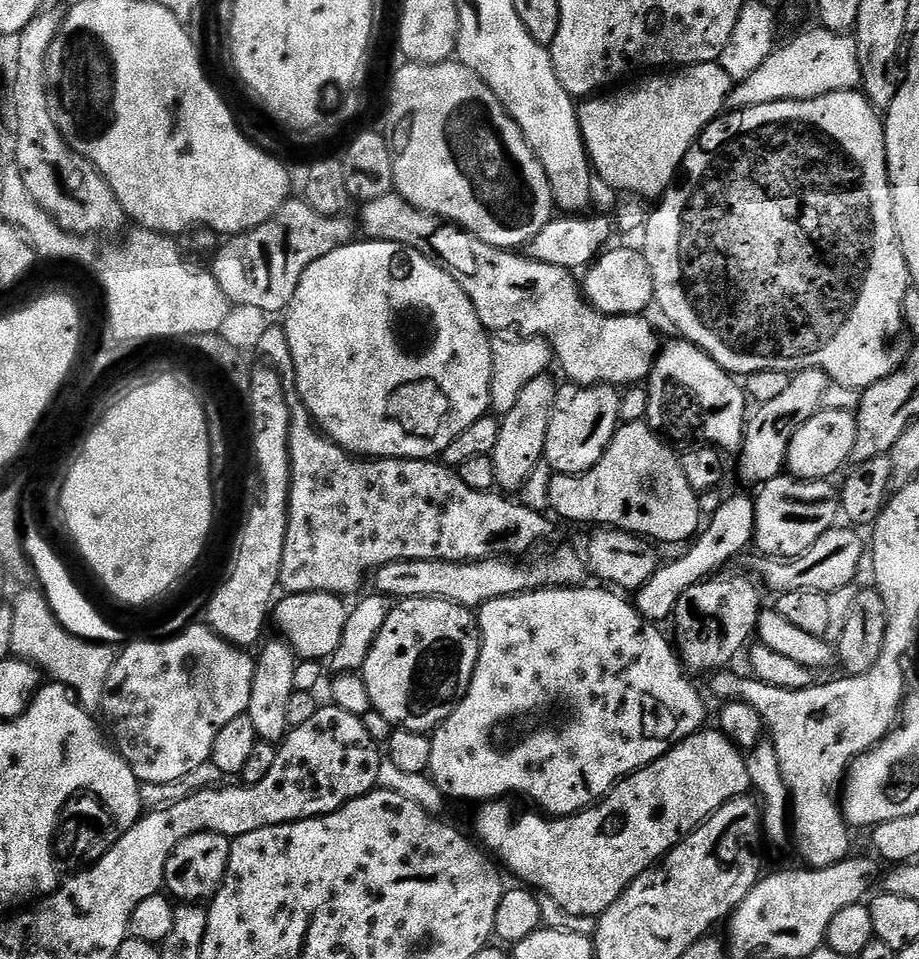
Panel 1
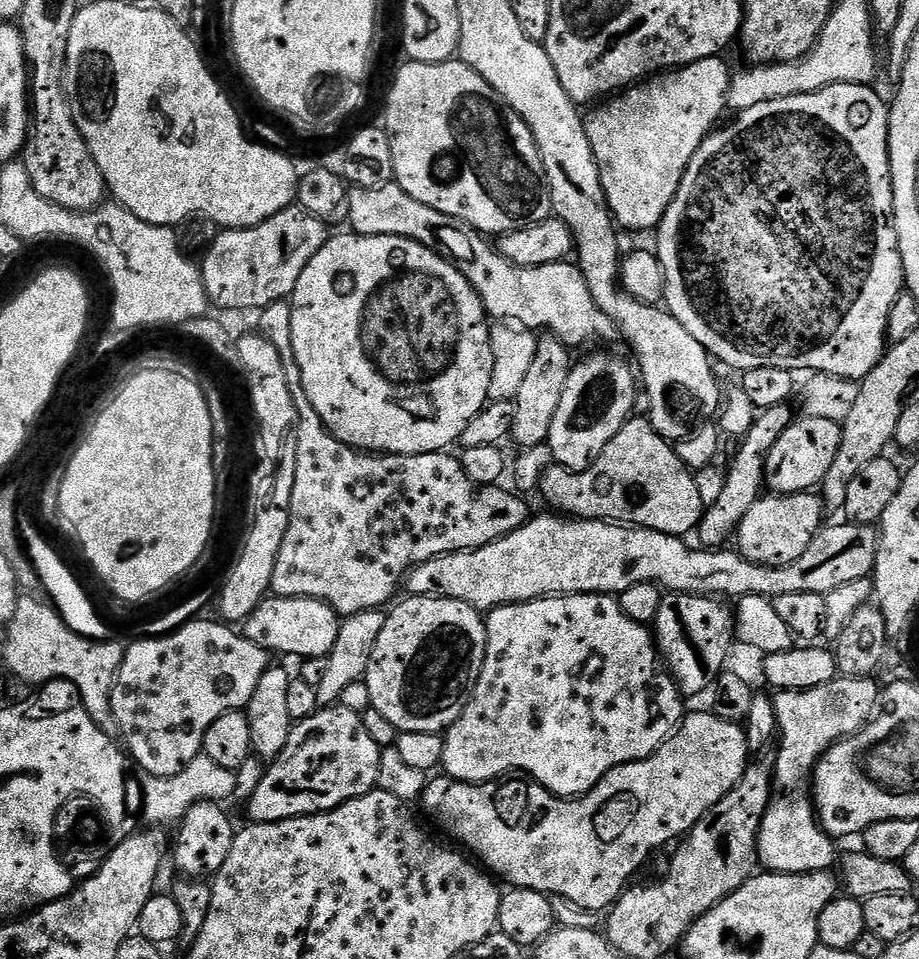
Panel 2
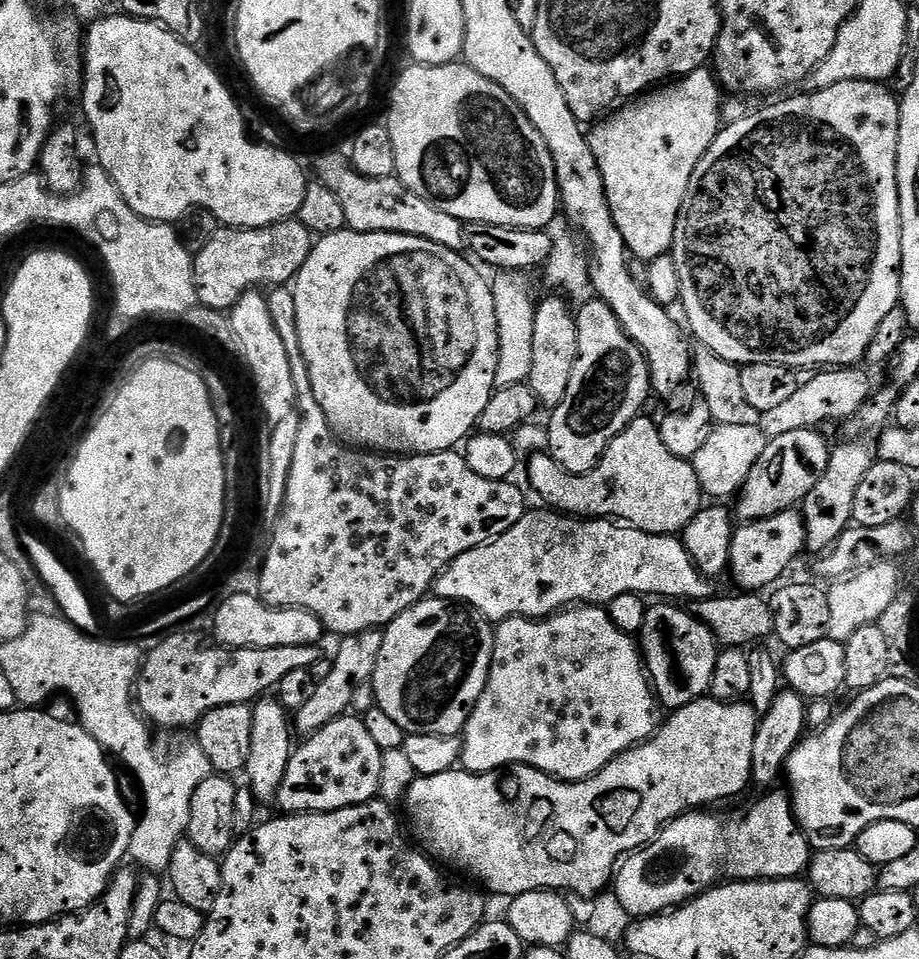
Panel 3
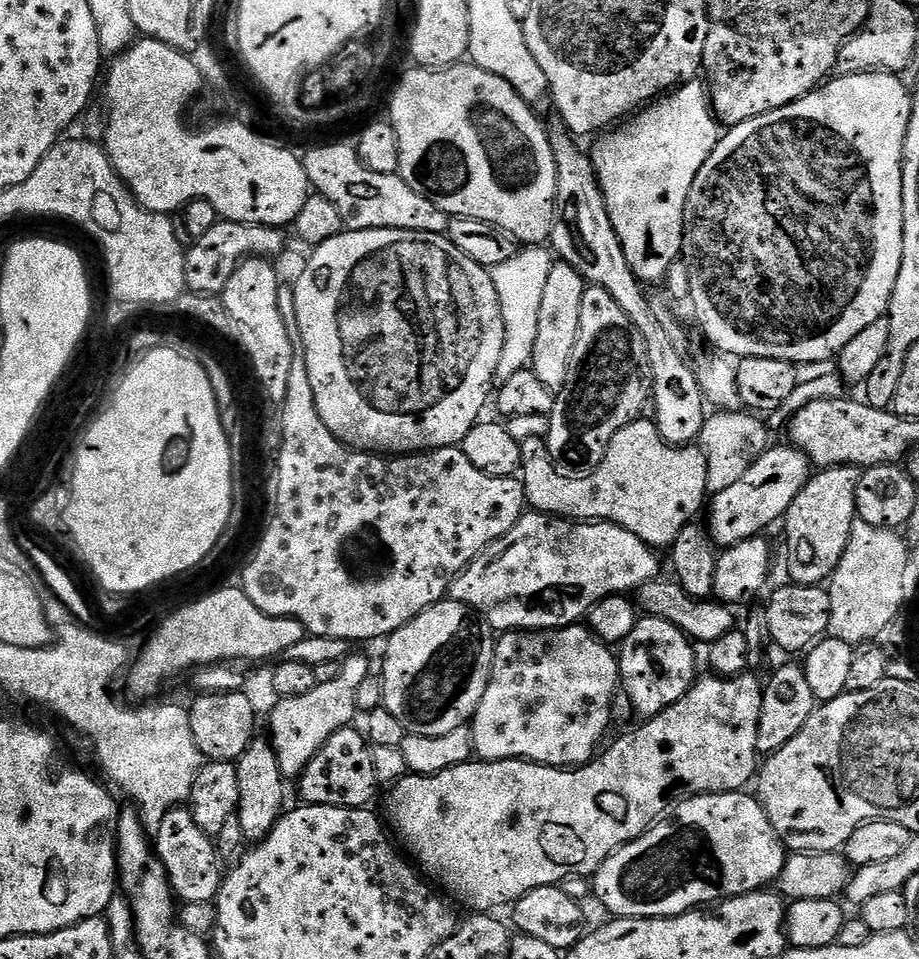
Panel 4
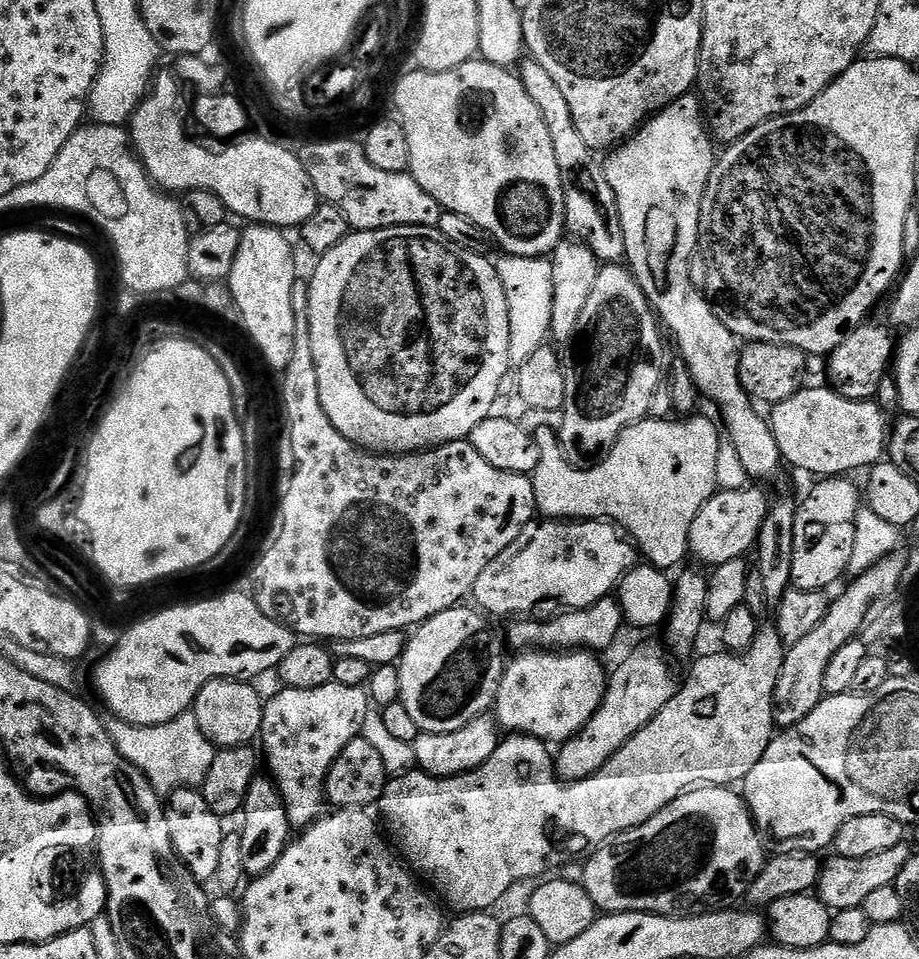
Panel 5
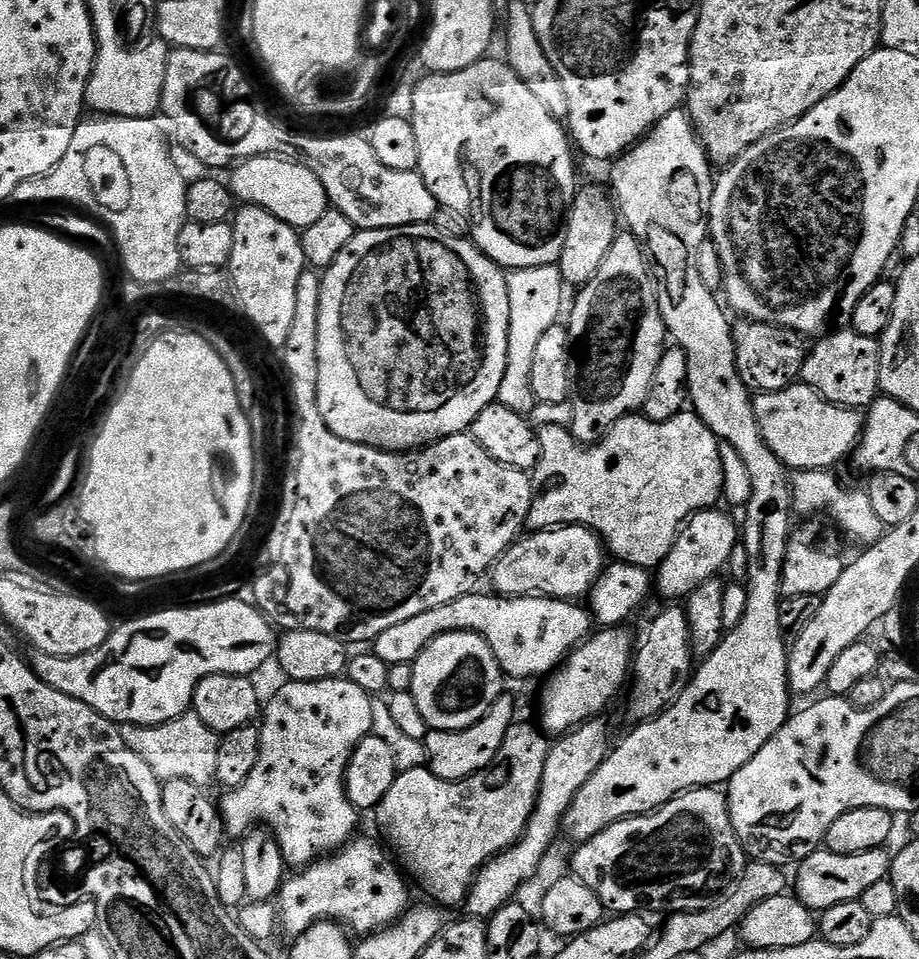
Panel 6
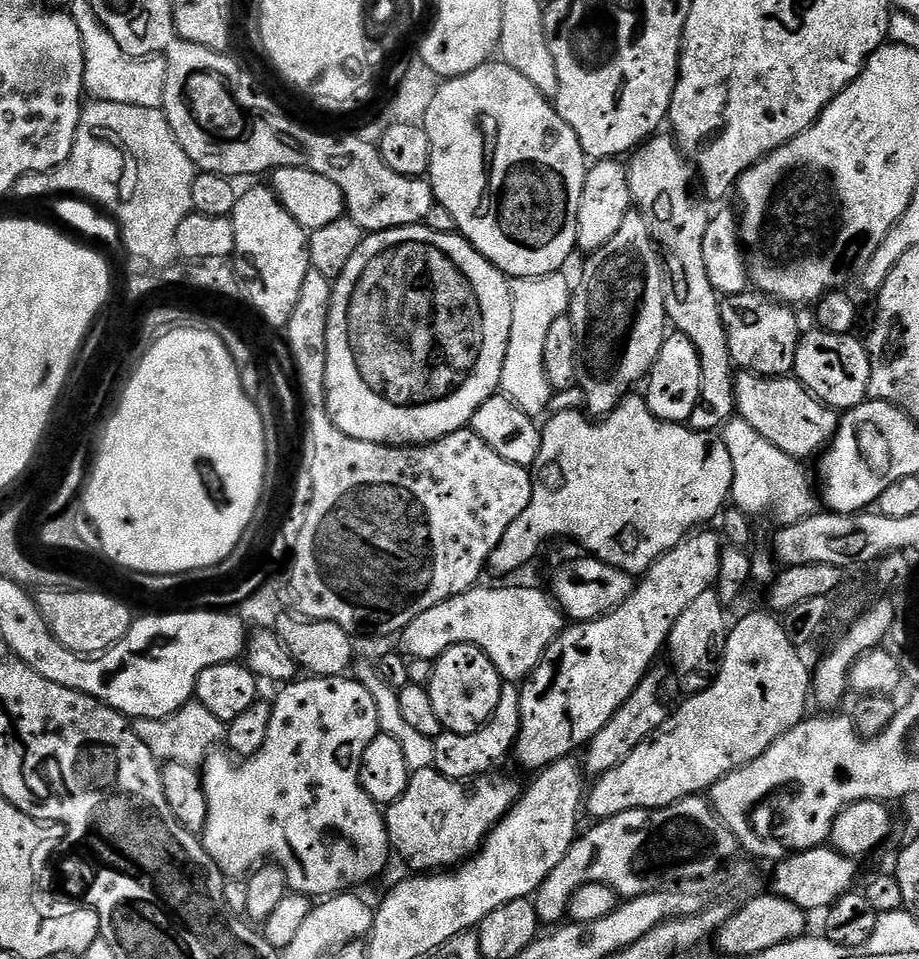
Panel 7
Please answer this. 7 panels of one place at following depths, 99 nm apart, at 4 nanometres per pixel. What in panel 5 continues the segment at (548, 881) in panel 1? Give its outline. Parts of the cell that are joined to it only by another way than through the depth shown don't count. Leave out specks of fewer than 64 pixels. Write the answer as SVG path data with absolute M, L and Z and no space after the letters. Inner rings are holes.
M768 626L768 628L761 627L757 631L754 642L745 652L719 651L714 653L713 656L704 656L701 660L693 659L691 661L691 664L693 663L692 669L689 670L688 677L685 680L683 677L682 683L676 689L674 698L670 698L670 702L666 702L666 706L662 706L662 710L658 710L656 717L642 730L638 730L638 734L634 734L634 738L630 738L626 742L626 746L622 746L622 750L618 750L618 754L611 756L606 762L606 766L599 768L590 778L565 783L565 781L556 775L553 753L551 751L548 753L547 750L549 751L549 749L541 741L536 740L533 736L508 734L501 739L500 744L494 750L494 754L490 754L490 758L486 758L486 762L482 766L474 769L473 772L464 772L460 776L429 776L426 772L413 770L389 779L385 783L384 792L378 801L378 809L380 808L381 816L379 816L379 819L382 821L383 831L390 837L395 851L403 857L407 867L417 877L427 881L431 891L449 909L452 907L454 910L453 913L486 912L495 909L495 904L515 884L520 884L523 880L532 880L531 882L539 881L541 878L555 873L552 872L555 868L557 871L563 869L565 864L575 864L583 861L585 858L591 856L600 845L608 843L612 837L623 832L628 832L631 828L642 826L642 822L646 822L650 818L657 816L664 807L670 802L674 802L674 798L678 798L683 792L689 791L697 786L739 785L748 777L750 770L754 770L754 766L760 761L762 754L767 750L768 743L774 738L772 705L774 703L774 690L776 689L778 674L784 661L786 645L781 642L780 635L776 632L775 627Z

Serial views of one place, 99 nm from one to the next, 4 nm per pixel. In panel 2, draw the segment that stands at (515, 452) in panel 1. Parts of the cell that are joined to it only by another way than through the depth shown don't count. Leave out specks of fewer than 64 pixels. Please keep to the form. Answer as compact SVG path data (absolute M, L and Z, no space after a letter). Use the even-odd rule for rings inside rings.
M544 334L537 339L534 362L530 362L530 371L527 372L526 378L522 378L522 386L518 386L518 394L514 398L516 413L510 436L513 441L516 439L520 443L521 449L533 448L534 445L547 441L550 426L554 422L554 414L558 414L558 402L562 402L562 390L566 390L566 382L574 367L572 356L570 349L554 335Z

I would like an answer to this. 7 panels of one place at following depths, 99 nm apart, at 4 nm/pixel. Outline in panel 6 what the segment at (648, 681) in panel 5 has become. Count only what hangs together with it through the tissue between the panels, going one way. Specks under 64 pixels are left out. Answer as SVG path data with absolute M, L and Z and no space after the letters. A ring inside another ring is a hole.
M597 718L594 720L588 720L585 724L581 724L579 728L573 728L571 732L564 733L563 736L559 737L549 747L548 750L548 757L546 758L546 762L544 763L544 773L542 774L542 782L540 783L540 793L536 796L536 809L532 811L532 817L528 819L528 825L526 826L526 830L524 831L524 835L521 836L518 843L513 844L512 847L507 848L505 852L499 852L496 856L492 857L491 860L488 861L487 864L484 865L483 868L480 869L479 872L476 873L476 878L472 882L472 888L468 892L468 898L466 901L466 909L468 908L467 915L472 918L490 918L491 916L496 913L496 911L503 906L503 904L510 904L513 903L514 897L512 896L515 894L516 891L519 890L520 887L523 886L527 880L532 880L536 876L536 871L539 870L540 867L544 864L544 859L548 856L548 851L552 848L552 843L556 840L556 835L559 834L560 828L562 832L562 825L565 823L568 811L570 810L570 806L574 802L574 798L578 794L578 790L582 790L582 786L586 786L586 782L590 782L590 778L592 775L596 773L598 770L598 766L602 766L602 762L608 756L610 751L610 743L608 744L608 728L606 725L603 724L603 719Z

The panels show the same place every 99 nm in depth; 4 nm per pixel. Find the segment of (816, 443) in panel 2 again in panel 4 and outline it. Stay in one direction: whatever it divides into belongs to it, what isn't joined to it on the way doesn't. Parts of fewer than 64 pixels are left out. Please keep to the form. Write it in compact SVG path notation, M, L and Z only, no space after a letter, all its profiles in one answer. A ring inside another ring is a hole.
M785 442L775 448L769 447L749 463L746 474L729 486L715 493L706 508L706 527L717 549L723 550L752 536L767 533L772 523L788 515L788 507L813 475L814 468L802 449Z

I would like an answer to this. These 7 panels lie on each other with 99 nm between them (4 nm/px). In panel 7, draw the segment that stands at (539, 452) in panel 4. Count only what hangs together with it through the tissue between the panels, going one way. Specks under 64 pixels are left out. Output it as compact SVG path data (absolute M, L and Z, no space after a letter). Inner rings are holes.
M636 395L625 396L624 401L599 422L593 422L580 410L558 412L547 417L547 420L549 419L548 425L545 423L540 433L540 453L532 472L530 506L526 506L526 510L522 510L522 514L518 514L518 518L514 518L514 522L510 522L510 530L506 530L506 534L502 534L502 542L498 542L494 554L490 554L488 559L490 572L496 576L508 576L511 572L526 567L539 554L540 547L547 540L556 540L559 536L565 536L566 539L581 544L588 551L585 553L589 557L601 560L611 568L617 568L620 572L627 572L629 576L636 578L647 572L656 560L661 560L670 550L674 550L682 541L687 540L690 534L695 533L701 526L707 525L704 524L707 520L714 519L716 515L717 519L721 515L722 509L729 503L734 482L734 462L730 462L730 450L726 450L723 439L711 432L695 432L691 426L668 424L665 420L659 420L649 410L647 399L643 395Z

